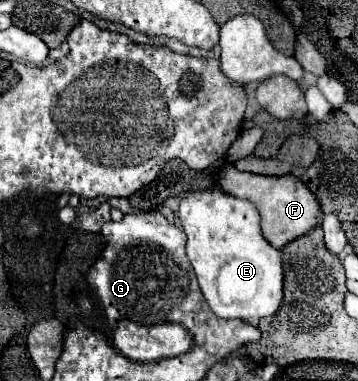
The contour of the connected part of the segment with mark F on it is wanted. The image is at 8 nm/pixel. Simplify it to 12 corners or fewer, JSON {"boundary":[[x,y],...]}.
{"boundary":[[232,164],[224,192],[250,200],[274,248],[322,222],[320,202],[294,174],[260,176]]}

